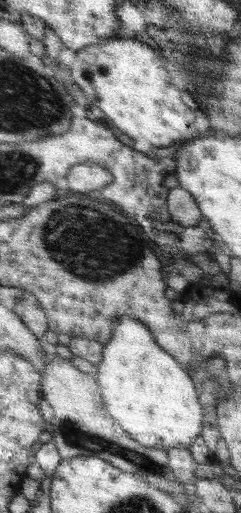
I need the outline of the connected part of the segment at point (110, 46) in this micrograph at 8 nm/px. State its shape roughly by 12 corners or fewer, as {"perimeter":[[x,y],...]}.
{"perimeter":[[115,37],[68,66],[90,105],[134,141],[198,135],[151,46]]}

